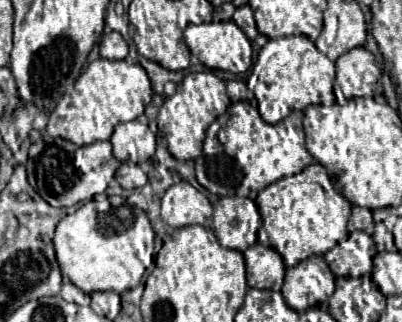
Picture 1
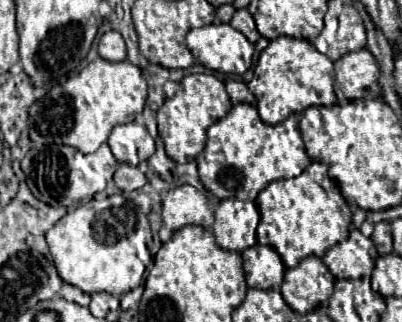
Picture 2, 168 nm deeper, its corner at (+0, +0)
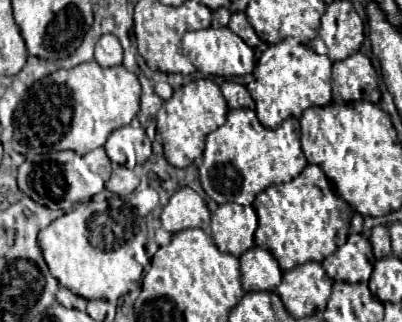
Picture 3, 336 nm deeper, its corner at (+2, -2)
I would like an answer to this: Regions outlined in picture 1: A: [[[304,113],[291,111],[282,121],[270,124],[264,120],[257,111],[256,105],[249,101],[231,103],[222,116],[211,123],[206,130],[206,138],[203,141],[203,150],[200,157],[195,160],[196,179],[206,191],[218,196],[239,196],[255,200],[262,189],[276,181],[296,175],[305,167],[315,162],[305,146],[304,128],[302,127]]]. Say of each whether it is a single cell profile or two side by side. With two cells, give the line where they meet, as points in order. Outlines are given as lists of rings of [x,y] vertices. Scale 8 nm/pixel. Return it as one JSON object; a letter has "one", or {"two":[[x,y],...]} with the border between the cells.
{"A":"one"}

